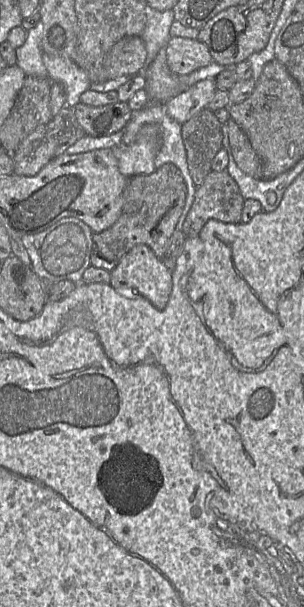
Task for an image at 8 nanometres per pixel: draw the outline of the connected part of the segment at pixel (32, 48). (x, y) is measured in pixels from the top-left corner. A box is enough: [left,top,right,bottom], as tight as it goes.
[16,21,48,77]

